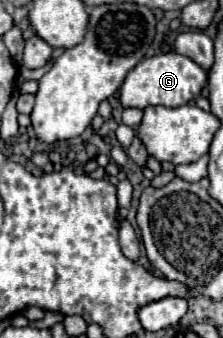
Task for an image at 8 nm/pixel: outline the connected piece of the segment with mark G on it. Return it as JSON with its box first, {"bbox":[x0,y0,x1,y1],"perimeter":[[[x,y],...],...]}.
{"bbox":[121,53,207,109],"perimeter":[[[165,53],[149,57],[137,63],[125,77],[121,85],[121,105],[123,107],[139,107],[145,109],[147,105],[165,105],[165,107],[181,107],[193,101],[207,83],[207,71],[179,53]]]}

